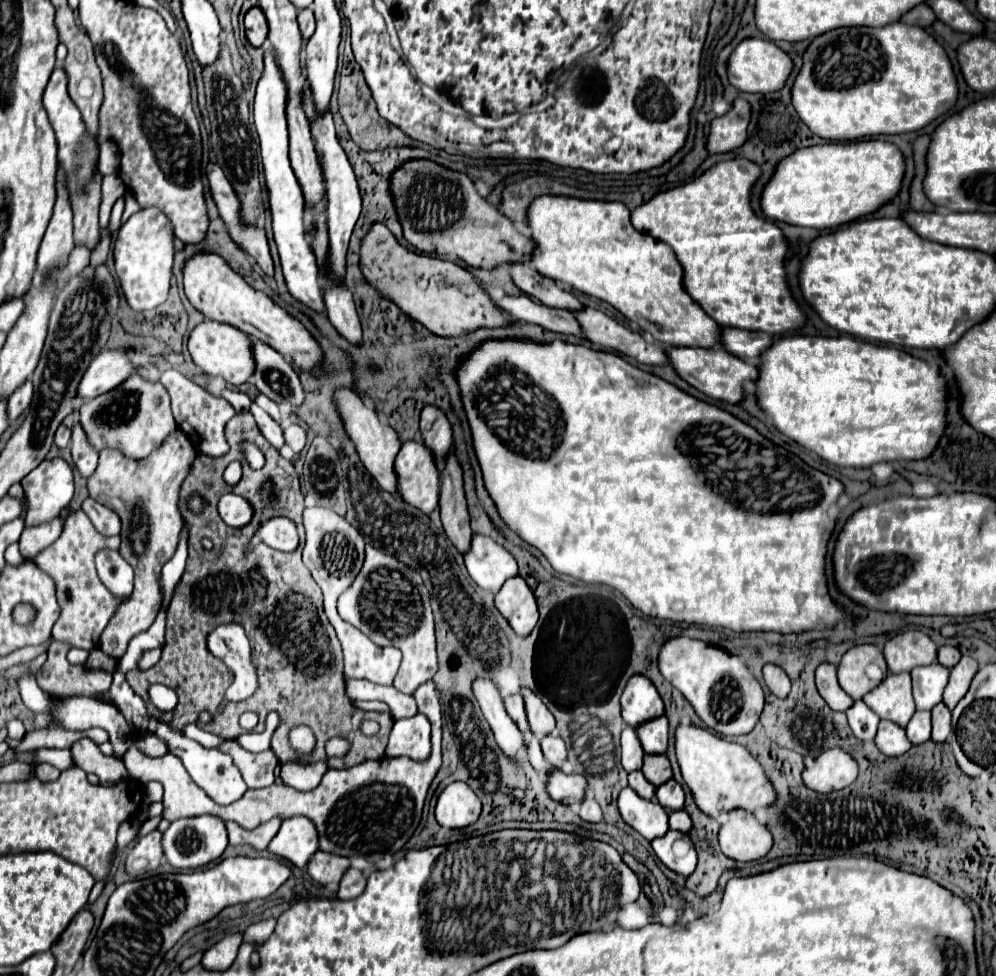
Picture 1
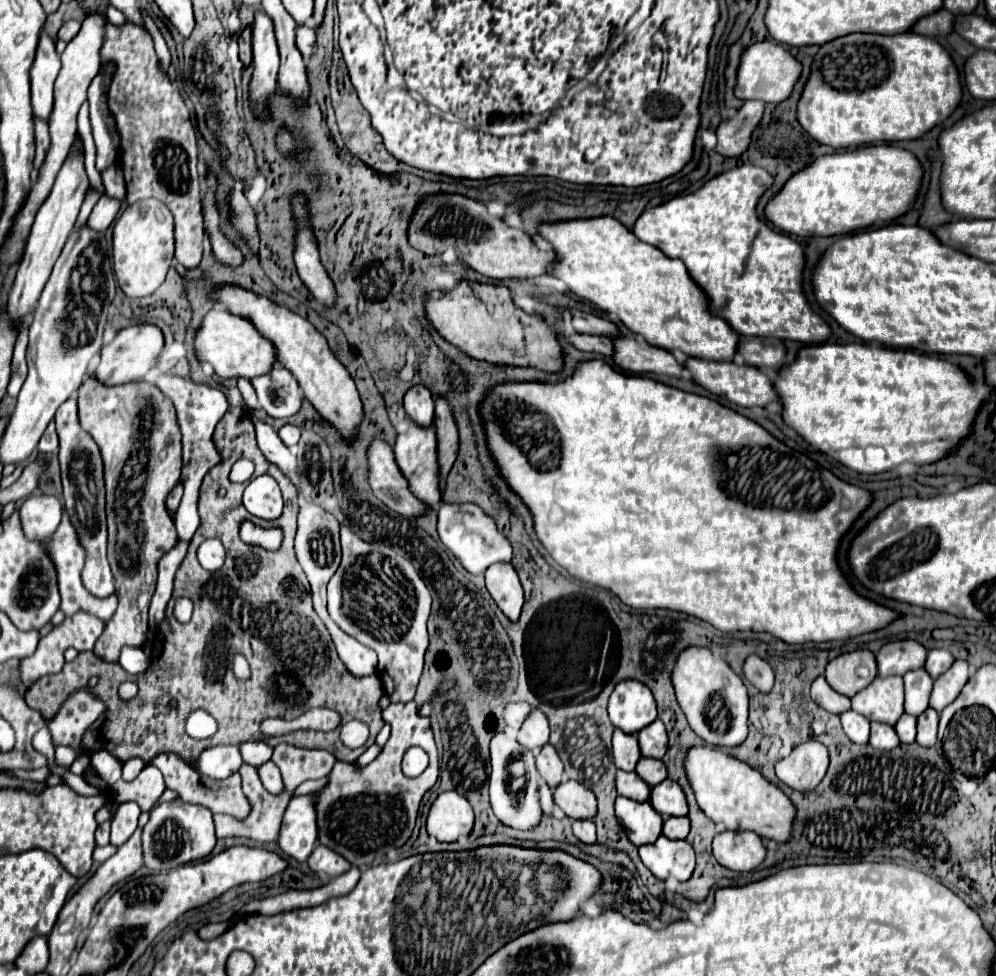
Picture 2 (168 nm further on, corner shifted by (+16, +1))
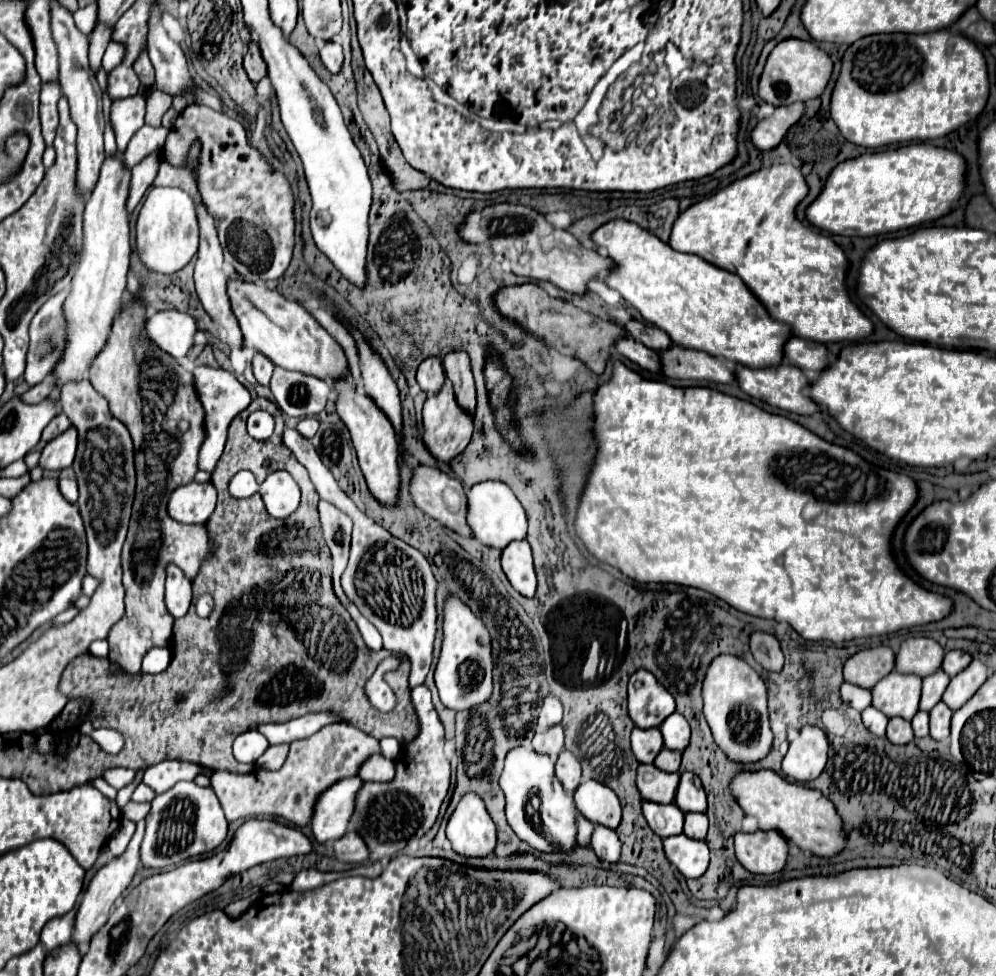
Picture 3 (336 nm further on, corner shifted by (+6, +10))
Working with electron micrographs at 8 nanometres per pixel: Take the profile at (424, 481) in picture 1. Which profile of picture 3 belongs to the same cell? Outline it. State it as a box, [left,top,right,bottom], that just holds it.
[422,381,472,463]

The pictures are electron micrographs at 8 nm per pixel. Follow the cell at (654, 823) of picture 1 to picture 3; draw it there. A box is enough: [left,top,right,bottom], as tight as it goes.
[642,801,684,837]

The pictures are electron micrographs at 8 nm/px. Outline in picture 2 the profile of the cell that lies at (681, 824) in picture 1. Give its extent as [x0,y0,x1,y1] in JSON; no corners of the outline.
[664,816,690,840]

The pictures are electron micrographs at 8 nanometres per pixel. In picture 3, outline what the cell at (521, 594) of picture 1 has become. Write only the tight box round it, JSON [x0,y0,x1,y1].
[502,541,536,599]

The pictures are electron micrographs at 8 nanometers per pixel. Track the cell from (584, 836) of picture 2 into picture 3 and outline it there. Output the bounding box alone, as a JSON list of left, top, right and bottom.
[592,825,620,863]

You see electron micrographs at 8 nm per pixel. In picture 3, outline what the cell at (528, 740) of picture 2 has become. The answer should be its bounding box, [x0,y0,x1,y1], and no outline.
[532,725,564,759]

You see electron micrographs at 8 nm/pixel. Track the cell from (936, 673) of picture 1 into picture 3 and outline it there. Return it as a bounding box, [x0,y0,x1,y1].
[920,669,950,711]

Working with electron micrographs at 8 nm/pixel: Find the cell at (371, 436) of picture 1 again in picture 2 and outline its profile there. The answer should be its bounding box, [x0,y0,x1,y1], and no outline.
[368,442,430,516]

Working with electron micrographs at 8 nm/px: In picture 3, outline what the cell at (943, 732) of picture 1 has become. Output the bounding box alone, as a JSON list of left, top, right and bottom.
[930,701,952,741]

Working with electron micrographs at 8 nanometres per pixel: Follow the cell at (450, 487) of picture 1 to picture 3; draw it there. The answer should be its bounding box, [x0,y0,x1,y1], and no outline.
[442,351,476,415]

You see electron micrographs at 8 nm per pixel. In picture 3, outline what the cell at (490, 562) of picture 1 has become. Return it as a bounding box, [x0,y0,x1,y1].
[466,481,526,549]

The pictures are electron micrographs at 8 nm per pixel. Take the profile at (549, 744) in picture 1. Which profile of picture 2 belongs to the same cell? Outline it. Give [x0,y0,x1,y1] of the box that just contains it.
[536,744,564,790]

